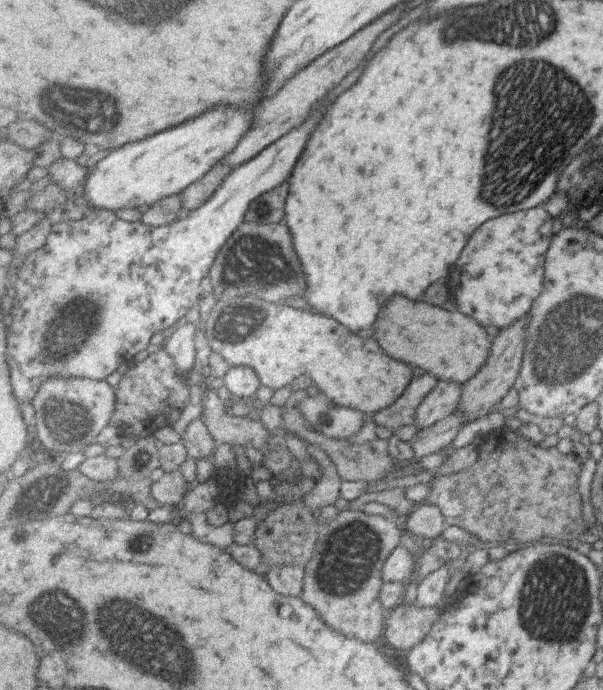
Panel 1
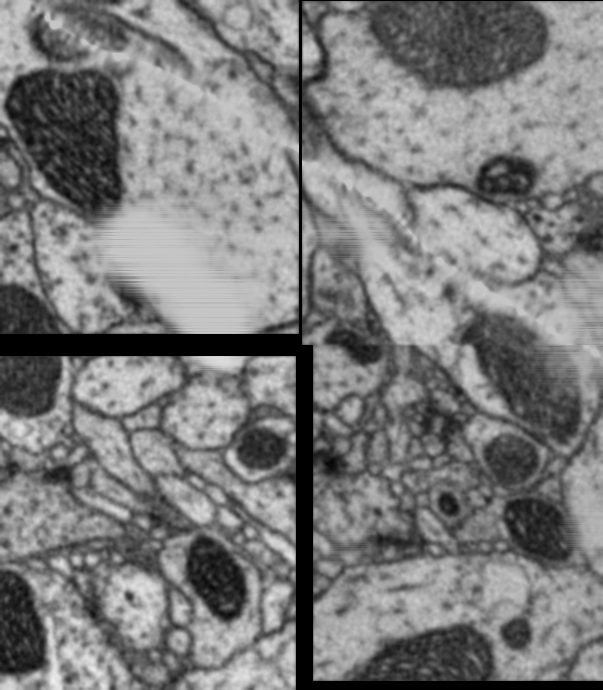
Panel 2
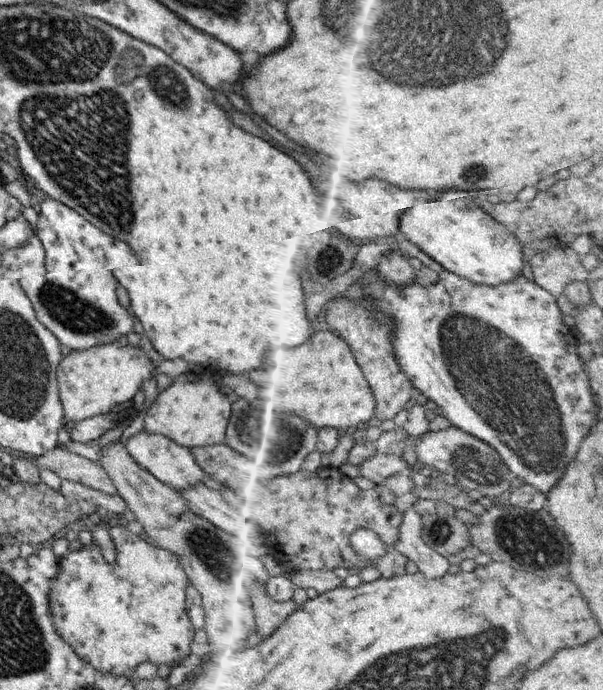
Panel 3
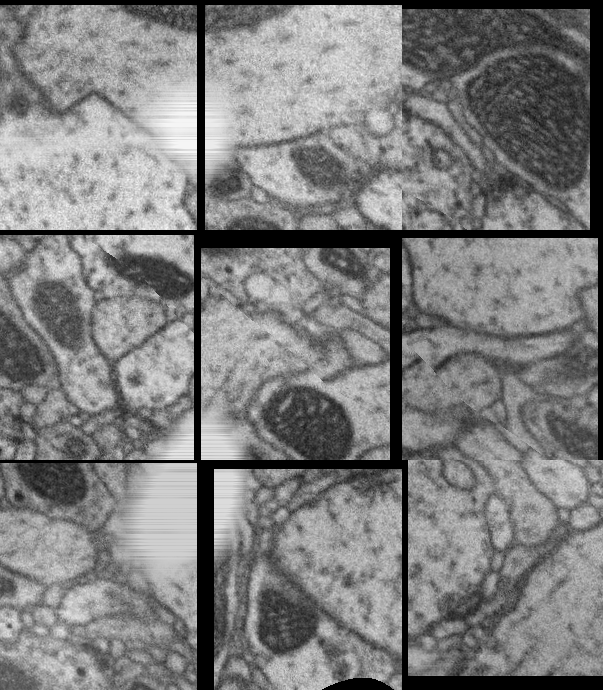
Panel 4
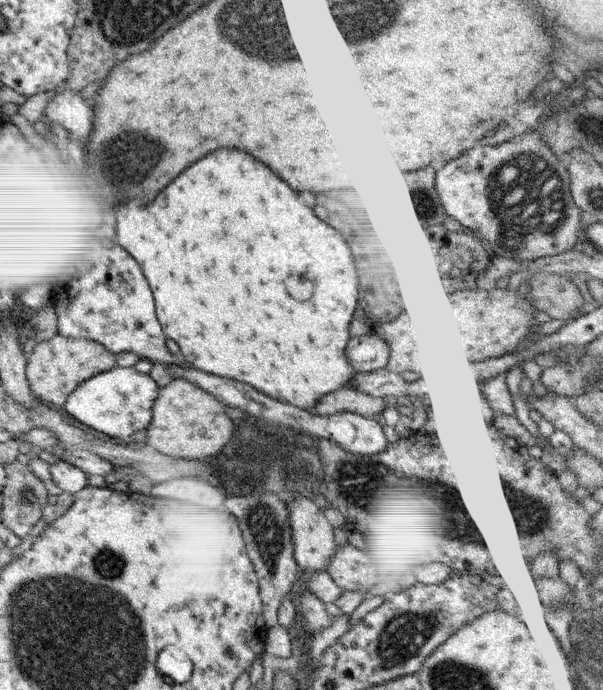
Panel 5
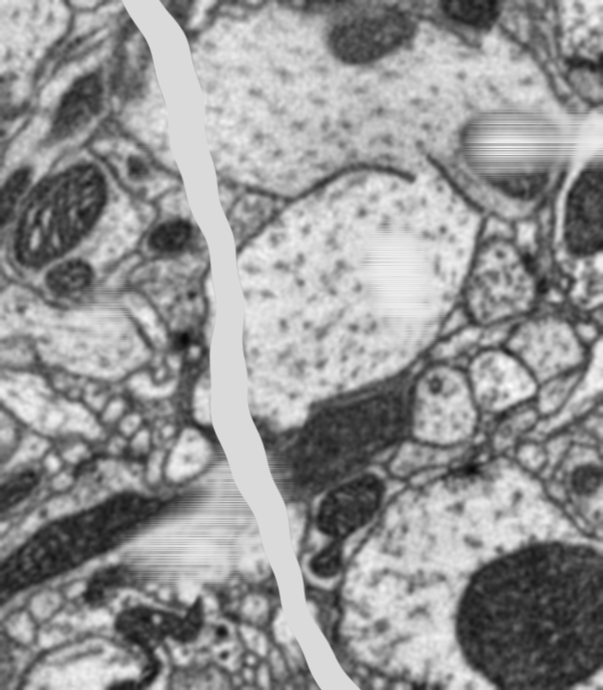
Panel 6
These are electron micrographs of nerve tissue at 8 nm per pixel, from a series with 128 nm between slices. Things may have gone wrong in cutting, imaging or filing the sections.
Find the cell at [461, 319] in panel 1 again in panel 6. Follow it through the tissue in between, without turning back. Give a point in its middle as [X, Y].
[547, 343]

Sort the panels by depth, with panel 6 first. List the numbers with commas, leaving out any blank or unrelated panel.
6, 5, 4, 3, 2, 1

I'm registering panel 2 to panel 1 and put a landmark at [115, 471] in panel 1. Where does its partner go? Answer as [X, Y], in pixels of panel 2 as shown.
[468, 504]

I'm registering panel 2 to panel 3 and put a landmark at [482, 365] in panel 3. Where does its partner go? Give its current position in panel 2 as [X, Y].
[512, 352]

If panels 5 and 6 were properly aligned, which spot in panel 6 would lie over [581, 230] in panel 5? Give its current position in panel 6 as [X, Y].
[5, 257]

